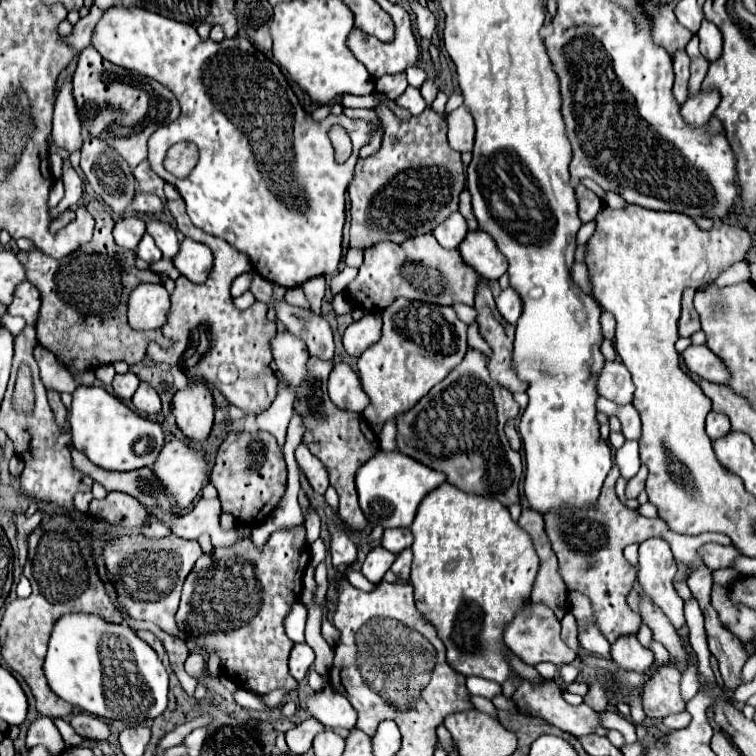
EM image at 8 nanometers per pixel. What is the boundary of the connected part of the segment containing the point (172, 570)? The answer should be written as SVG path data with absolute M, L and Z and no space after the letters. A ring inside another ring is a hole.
M143 535L119 537L111 543L105 543L105 565L111 581L115 583L119 603L127 615L141 621L151 621L169 635L187 639L175 623L175 613L179 609L181 587L185 577L195 567L195 561L203 555L197 541L179 539L177 535L149 539Z

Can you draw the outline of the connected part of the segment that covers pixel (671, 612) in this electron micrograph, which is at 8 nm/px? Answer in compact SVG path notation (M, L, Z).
M647 539L639 545L639 571L637 571L639 587L641 587L643 595L665 613L665 617L671 621L671 625L679 629L685 623L685 617L683 617L683 599L677 595L677 591L673 587L675 575L677 575L677 563L673 559L673 553L671 553L671 547L667 541Z

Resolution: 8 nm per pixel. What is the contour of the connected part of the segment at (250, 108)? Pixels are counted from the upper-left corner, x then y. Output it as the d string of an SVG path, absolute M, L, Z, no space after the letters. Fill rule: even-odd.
M119 5L105 11L91 45L103 59L159 81L177 97L181 115L177 121L151 135L149 163L161 179L179 189L187 203L187 215L195 227L225 239L231 247L249 257L255 273L287 289L303 285L317 275L333 277L337 273L341 263L341 231L345 223L345 191L355 177L359 149L371 137L373 125L347 119L345 115L329 115L315 123L301 107L281 69L243 37L223 39L221 43L211 39L203 41L191 25ZM331 125L343 125L353 141L351 159L345 163L337 163L333 157L333 147L325 135ZM179 141L193 141L199 147L199 163L187 179L177 179L163 167L167 149Z

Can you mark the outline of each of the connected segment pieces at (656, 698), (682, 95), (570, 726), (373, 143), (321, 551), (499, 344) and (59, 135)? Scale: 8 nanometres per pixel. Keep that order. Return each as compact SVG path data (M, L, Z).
M677 663L657 665L651 671L651 677L643 689L645 713L649 719L663 719L671 713L679 713L685 709L685 701L679 691L681 673Z
M677 51L673 55L673 67L675 67L675 99L679 103L685 103L687 99L687 81L689 81L689 55L685 51Z
M525 679L521 681L513 699L523 711L545 719L575 737L591 735L597 727L601 727L601 715L587 705L573 707L567 701L563 701L561 689L555 681L533 685Z
M378 127L374 132L371 141L369 141L369 143L367 143L367 145L361 149L361 157L369 157L369 155L373 155L373 153L375 153L375 151L377 151L377 149L379 149L381 146L382 138L383 129Z
M319 539L319 541L315 541L309 549L311 549L311 565L315 567L317 563L321 563L321 561L325 559L325 545L323 545L323 541Z
M485 279L479 281L475 291L475 309L477 309L477 325L481 337L493 349L493 357L489 359L491 377L507 387L509 391L527 391L527 383L521 381L513 367L513 333L515 327L507 323L495 307L489 283Z
M67 77L57 93L55 99L55 111L53 111L53 131L51 131L53 143L61 149L67 149L69 153L81 149L83 137L81 137L81 121L77 115L77 105L73 97L73 85L71 77Z

